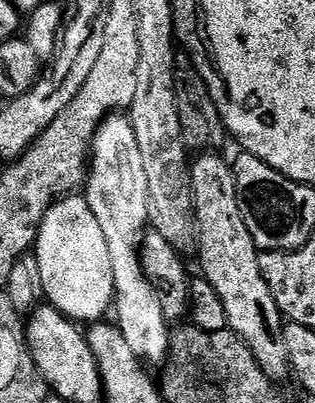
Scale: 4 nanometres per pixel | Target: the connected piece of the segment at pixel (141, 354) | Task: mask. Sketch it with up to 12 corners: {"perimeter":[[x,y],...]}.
{"perimeter":[[129,119],[98,125],[84,198],[104,230],[116,327],[147,365],[172,336],[138,243],[148,174]]}

